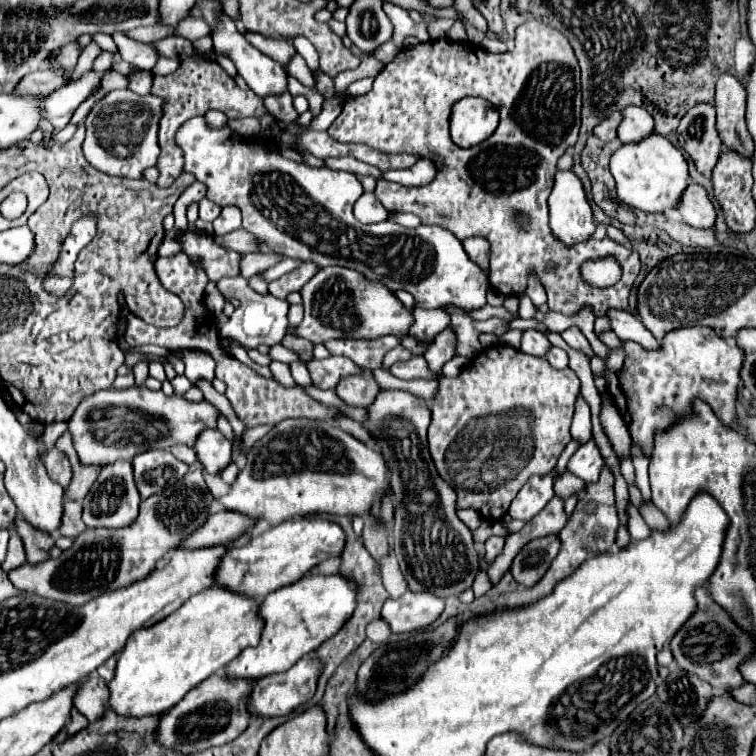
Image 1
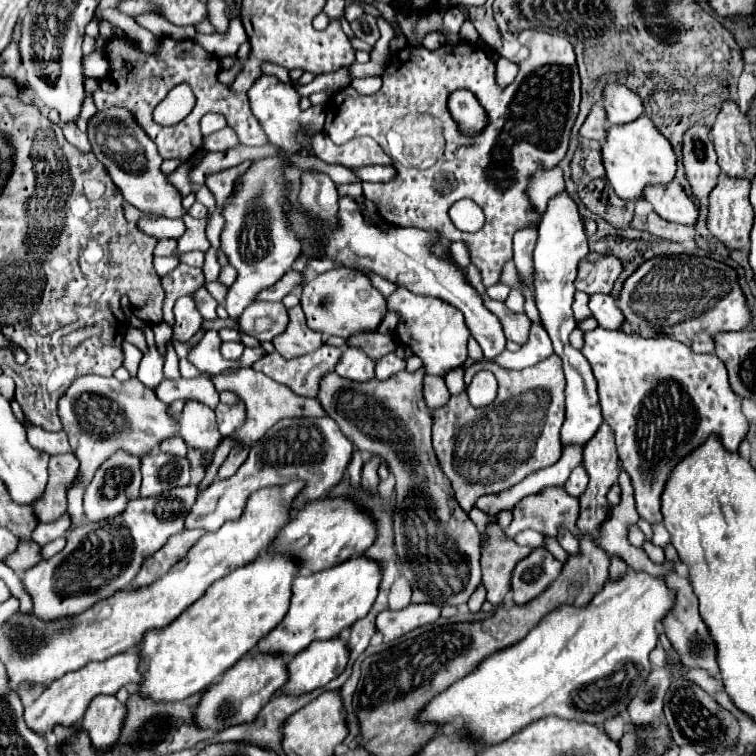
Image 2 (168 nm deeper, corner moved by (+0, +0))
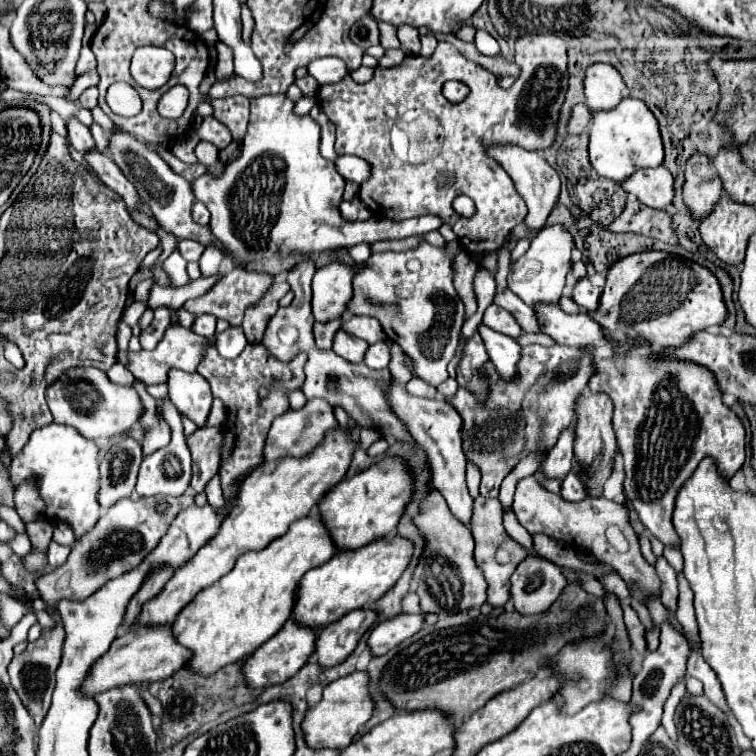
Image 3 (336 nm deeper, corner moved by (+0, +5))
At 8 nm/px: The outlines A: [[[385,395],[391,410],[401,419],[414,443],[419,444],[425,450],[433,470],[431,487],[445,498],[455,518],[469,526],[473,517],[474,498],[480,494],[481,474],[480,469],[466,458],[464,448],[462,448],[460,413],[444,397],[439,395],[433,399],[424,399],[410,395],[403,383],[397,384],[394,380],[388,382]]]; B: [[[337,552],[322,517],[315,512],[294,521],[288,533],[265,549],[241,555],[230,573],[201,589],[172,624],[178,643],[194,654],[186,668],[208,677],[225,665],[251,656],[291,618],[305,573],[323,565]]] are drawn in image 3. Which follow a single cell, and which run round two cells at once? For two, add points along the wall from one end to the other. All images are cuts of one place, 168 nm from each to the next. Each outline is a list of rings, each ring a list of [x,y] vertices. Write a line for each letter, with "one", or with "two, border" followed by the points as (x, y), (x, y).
A: two, border (467, 459), (465, 461), (465, 483), (468, 491), (474, 497)
B: one

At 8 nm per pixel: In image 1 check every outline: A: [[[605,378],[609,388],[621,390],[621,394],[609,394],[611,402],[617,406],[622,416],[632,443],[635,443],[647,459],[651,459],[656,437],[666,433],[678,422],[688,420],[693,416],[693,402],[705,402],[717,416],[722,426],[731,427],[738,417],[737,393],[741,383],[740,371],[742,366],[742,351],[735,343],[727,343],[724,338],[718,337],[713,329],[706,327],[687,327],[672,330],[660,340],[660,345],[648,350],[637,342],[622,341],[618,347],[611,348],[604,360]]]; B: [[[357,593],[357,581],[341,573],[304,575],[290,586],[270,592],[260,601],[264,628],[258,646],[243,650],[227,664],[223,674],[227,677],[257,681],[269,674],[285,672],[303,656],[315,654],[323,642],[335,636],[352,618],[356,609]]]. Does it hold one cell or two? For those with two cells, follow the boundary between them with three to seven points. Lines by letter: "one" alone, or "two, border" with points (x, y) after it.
A: one
B: one

